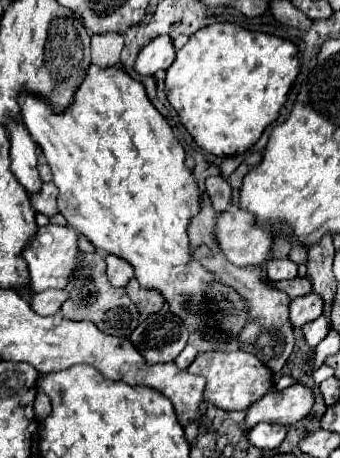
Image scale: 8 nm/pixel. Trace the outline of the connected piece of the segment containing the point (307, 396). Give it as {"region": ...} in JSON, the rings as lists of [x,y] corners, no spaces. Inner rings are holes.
{"region":[[[291,385],[283,391],[271,391],[269,395],[253,403],[251,409],[247,409],[245,425],[247,429],[255,427],[261,421],[293,425],[311,413],[313,403],[315,397],[305,385]]]}

